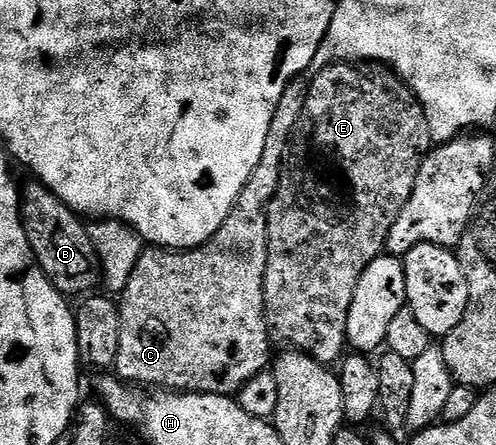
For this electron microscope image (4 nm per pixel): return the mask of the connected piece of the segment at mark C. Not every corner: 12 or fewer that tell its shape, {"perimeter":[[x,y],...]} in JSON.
{"perimeter":[[292,79],[222,229],[154,246],[118,299],[114,371],[235,396],[269,366],[268,207]]}

